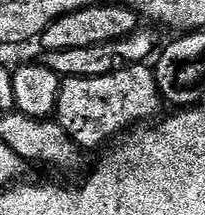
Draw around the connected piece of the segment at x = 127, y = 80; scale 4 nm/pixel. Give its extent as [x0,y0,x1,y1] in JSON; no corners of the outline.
[56,63,164,148]

